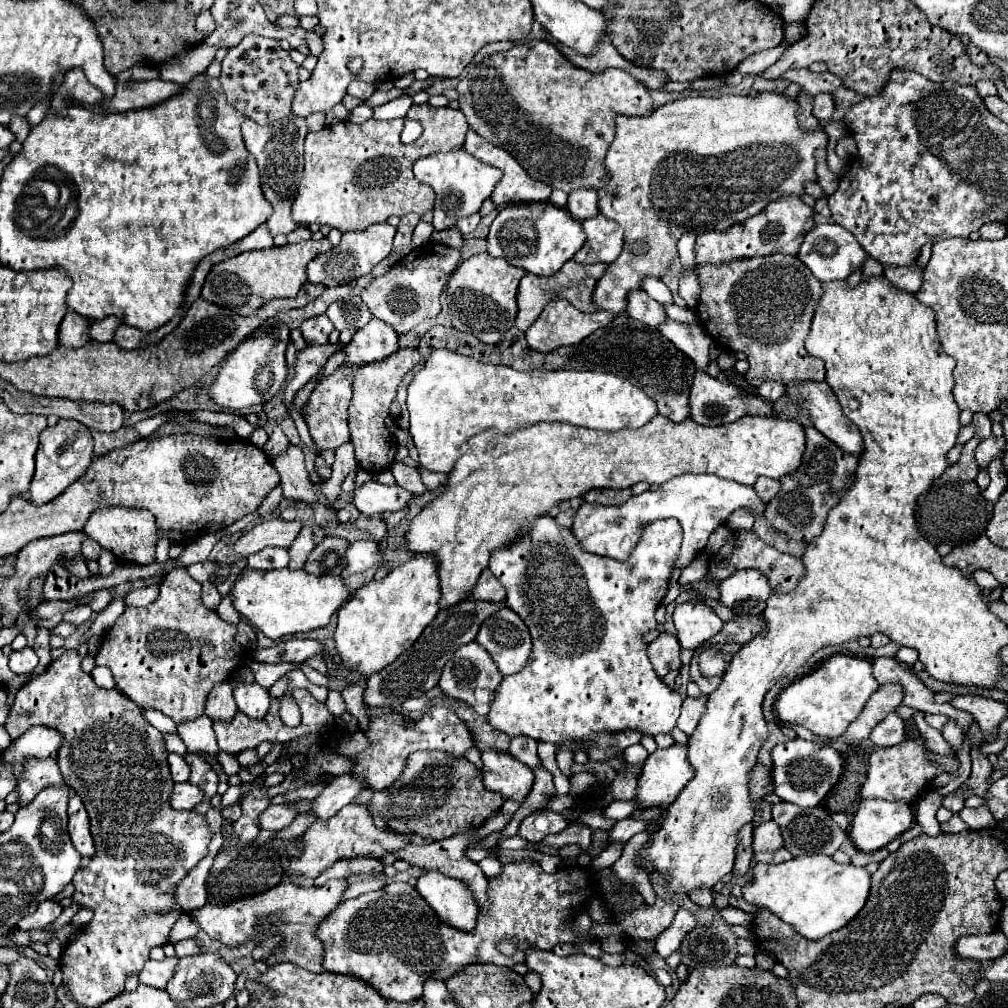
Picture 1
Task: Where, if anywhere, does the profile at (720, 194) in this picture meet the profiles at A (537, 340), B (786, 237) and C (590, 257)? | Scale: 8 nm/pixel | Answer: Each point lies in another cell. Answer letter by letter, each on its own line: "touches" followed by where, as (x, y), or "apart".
A: touches (606, 310)
B: touches (750, 216)
C: touches (623, 235)

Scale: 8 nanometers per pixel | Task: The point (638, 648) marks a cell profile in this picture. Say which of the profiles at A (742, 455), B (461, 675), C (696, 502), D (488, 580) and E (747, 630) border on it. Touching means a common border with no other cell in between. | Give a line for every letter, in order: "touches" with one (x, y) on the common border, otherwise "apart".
A: touches (517, 539)
B: touches (495, 696)
C: touches (636, 544)
D: touches (499, 580)
E: apart

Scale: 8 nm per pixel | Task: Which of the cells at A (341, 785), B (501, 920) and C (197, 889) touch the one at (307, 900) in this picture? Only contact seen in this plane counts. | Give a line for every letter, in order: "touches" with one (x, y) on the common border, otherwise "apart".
A: apart
B: touches (320, 940)
C: touches (198, 907)

